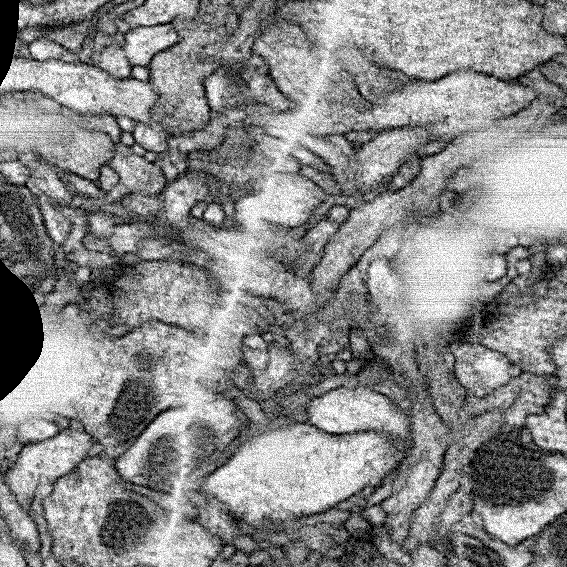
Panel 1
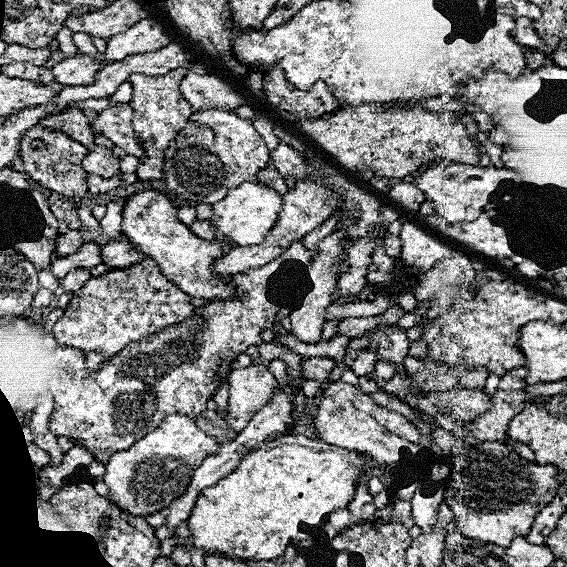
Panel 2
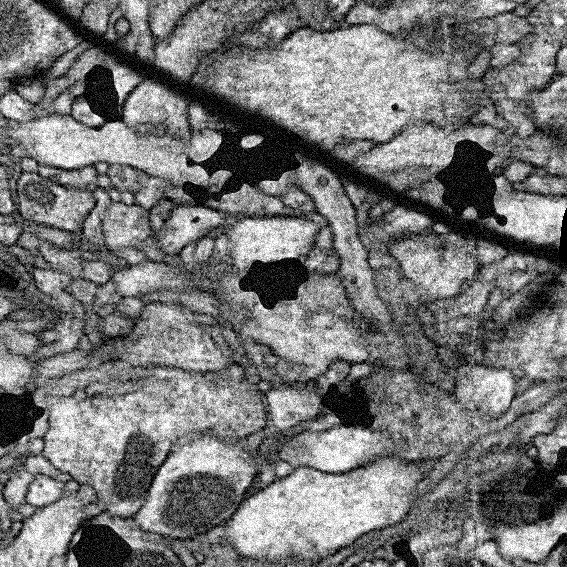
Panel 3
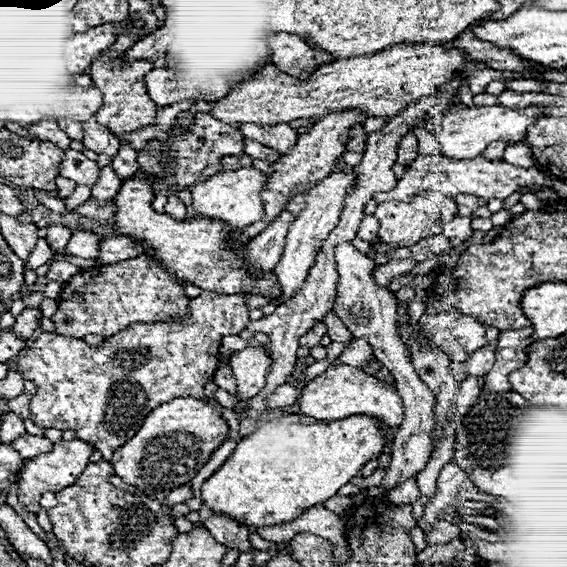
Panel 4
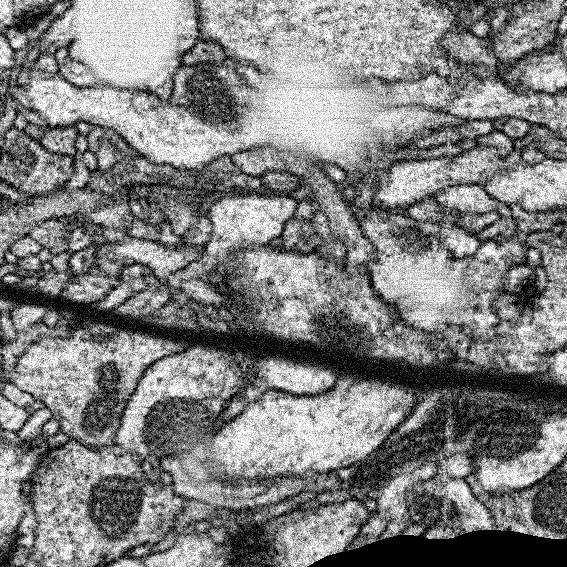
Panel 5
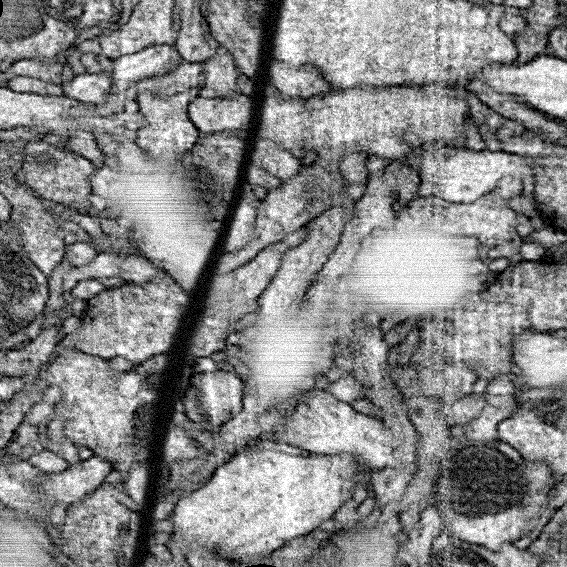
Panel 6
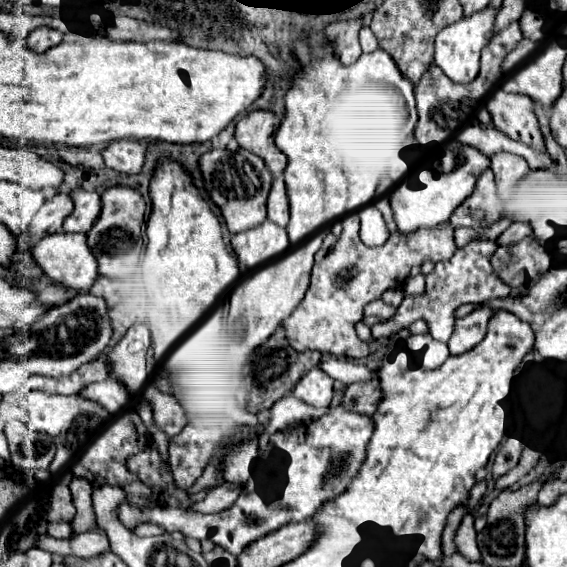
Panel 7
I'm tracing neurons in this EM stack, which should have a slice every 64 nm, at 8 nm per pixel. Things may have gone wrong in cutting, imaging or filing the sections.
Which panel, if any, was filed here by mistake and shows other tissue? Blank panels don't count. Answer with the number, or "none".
7

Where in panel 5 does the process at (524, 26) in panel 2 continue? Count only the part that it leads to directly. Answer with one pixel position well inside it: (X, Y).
(498, 19)

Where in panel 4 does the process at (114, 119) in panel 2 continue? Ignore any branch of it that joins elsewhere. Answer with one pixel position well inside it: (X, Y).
(97, 138)

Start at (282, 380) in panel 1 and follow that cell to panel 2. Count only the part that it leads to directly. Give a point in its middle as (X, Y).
(251, 389)

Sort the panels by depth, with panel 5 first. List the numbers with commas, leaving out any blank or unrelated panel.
5, 3, 1, 4, 6, 2

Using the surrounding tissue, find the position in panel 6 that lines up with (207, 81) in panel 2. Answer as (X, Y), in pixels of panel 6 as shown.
(214, 106)

